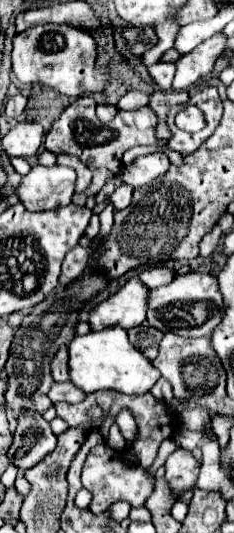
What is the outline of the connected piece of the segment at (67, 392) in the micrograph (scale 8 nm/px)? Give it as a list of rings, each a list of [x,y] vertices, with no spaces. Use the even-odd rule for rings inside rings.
[[[66,381],[66,383],[54,383],[54,387],[50,389],[50,399],[54,403],[58,403],[58,401],[80,403],[82,399],[86,399],[86,393],[80,387],[76,387],[74,383]]]

